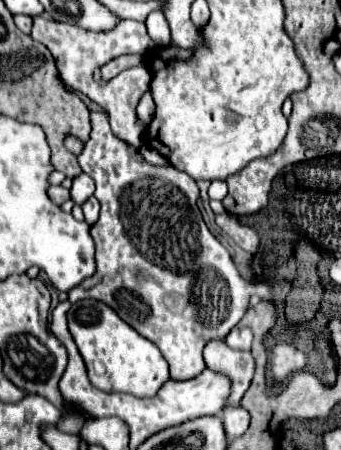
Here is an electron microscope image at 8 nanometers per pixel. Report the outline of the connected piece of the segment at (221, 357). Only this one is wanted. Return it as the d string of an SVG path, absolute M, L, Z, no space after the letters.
M210 342L204 348L204 362L206 368L218 370L218 374L226 374L230 378L230 398L226 400L226 406L238 406L254 374L252 354L230 350L226 342Z

